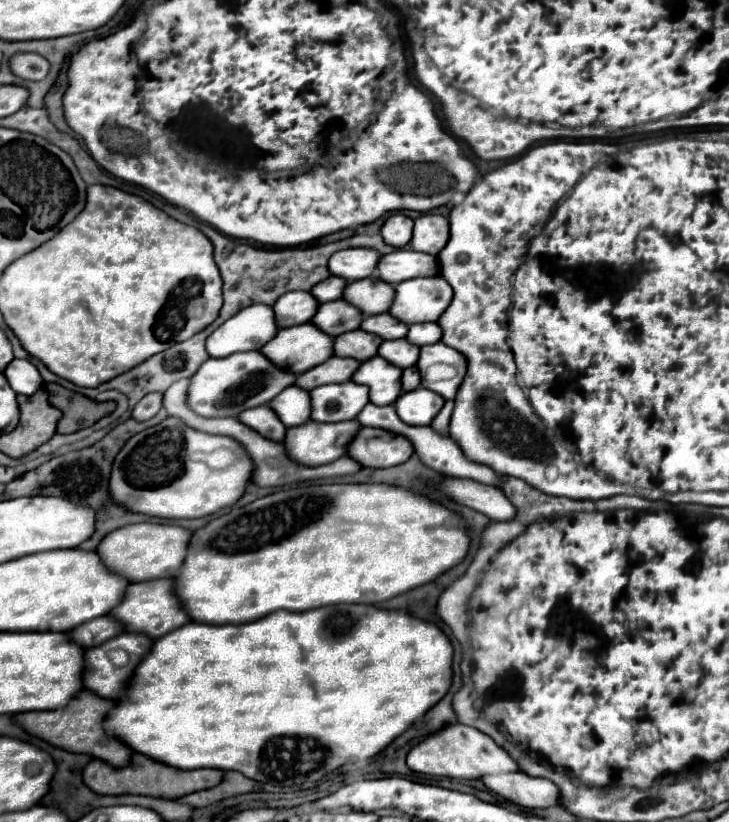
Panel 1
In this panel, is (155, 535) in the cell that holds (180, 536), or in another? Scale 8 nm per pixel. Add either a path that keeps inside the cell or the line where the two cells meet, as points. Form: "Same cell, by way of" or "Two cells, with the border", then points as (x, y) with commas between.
Same cell, by way of (167, 532)

